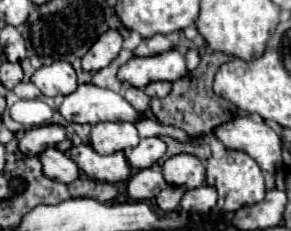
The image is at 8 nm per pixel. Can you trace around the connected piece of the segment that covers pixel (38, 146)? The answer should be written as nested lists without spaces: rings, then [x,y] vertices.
[[[42,125],[28,129],[20,135],[18,147],[24,155],[40,155],[46,147],[56,147],[58,143],[66,141],[68,129],[62,125]]]

